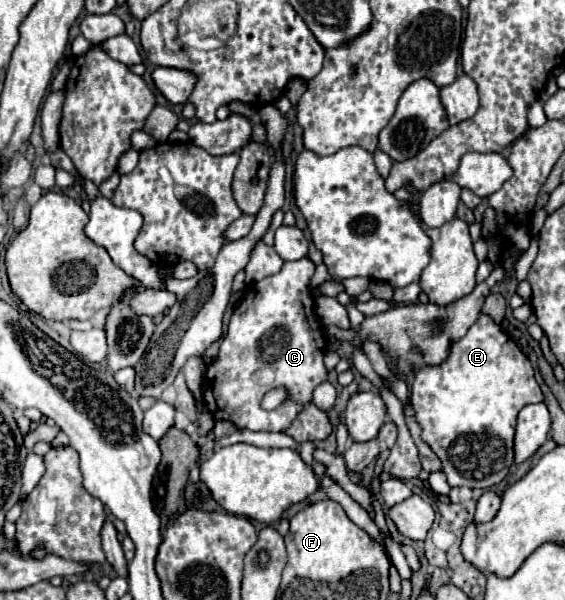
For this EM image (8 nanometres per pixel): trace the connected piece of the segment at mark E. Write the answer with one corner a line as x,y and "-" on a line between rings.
480,314
468,334
450,344
448,358
438,366
422,366
412,384
412,406
422,428
422,438
430,444
442,462
442,472
450,486
468,486
488,490
502,482
514,464
514,428
516,416
526,404
542,402
544,396
534,378
530,360
512,338
486,314

